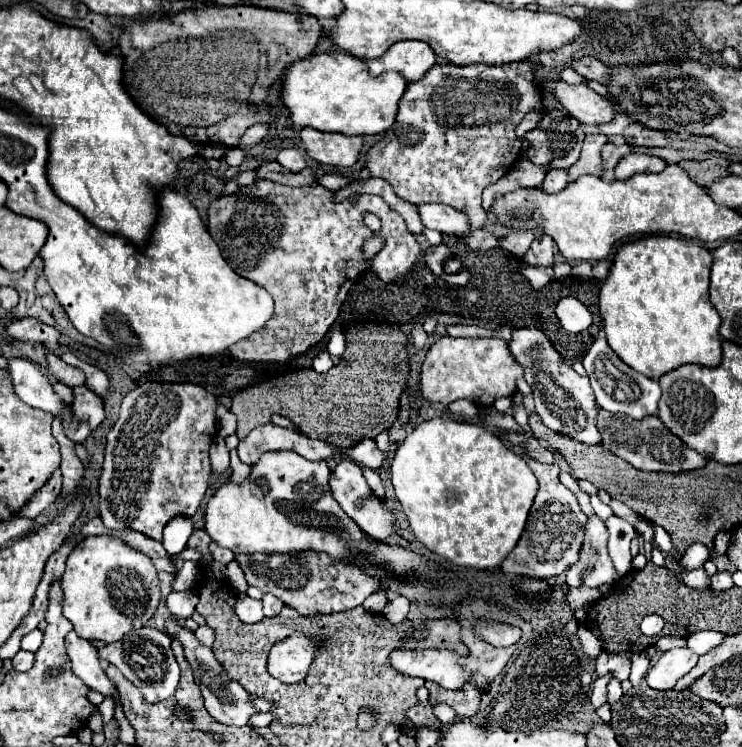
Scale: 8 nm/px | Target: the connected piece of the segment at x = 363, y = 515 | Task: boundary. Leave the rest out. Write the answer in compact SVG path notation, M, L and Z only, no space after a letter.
M343 460L339 462L333 472L331 472L331 478L329 478L329 488L331 488L331 494L333 498L337 500L337 504L341 506L341 510L351 518L355 520L355 524L369 536L373 536L375 540L385 540L389 536L393 536L395 532L395 516L393 512L387 508L387 504L383 504L379 498L373 496L371 488L367 486L363 474L361 474L361 468L351 460Z

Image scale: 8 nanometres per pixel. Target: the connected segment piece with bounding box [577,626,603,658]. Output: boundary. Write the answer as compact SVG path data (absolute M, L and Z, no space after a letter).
M579 626L579 632L577 632L577 636L579 636L579 640L581 640L581 646L583 646L583 650L587 652L587 656L591 656L591 658L597 658L599 654L601 654L601 642L599 642L599 638L589 630L589 628L585 628L585 626Z

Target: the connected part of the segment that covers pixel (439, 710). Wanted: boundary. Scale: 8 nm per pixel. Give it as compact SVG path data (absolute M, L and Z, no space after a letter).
M435 704L435 706L433 706L433 714L439 718L439 722L441 722L443 726L459 720L459 716L457 716L447 704Z

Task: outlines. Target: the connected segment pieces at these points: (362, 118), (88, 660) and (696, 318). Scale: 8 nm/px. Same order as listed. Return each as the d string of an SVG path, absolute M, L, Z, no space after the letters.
M325 52L295 62L285 72L283 100L291 112L293 128L305 126L321 132L341 132L343 136L381 134L393 126L397 104L409 82L395 70L371 76L365 60L347 52Z
M73 630L65 636L65 648L67 656L71 660L71 668L79 678L93 690L101 692L103 696L115 696L113 682L105 676L105 672L99 666L97 650L91 646L91 642L79 638Z
M649 236L617 248L613 268L599 290L599 312L609 346L633 370L659 378L683 364L721 364L721 318L709 300L709 268L711 254L697 242L687 242L679 236Z

